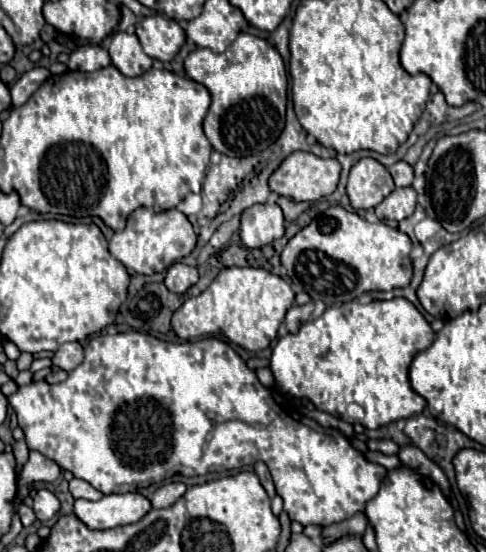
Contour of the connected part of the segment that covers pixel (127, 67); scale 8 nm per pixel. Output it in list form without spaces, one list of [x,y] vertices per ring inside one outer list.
[[[117,31],[111,37],[111,43],[107,47],[111,55],[111,63],[127,77],[137,77],[151,69],[153,59],[143,51],[137,35]]]

